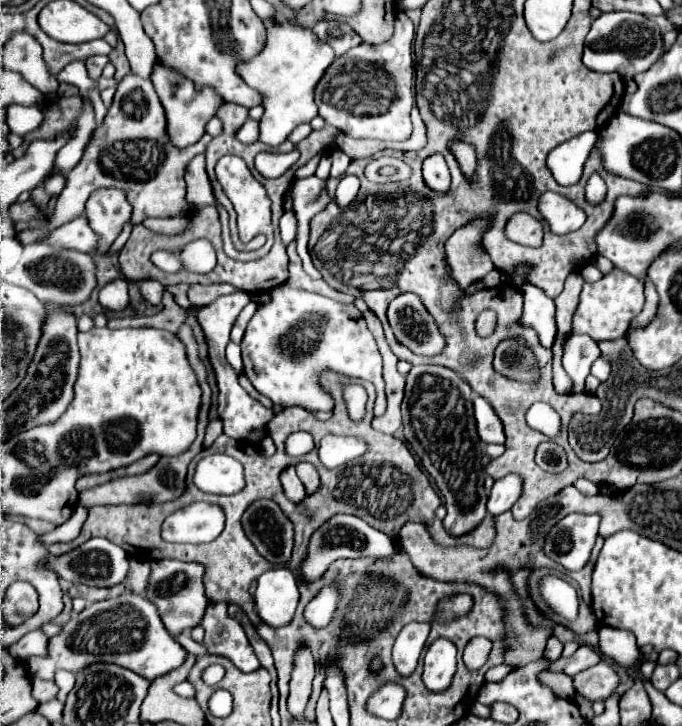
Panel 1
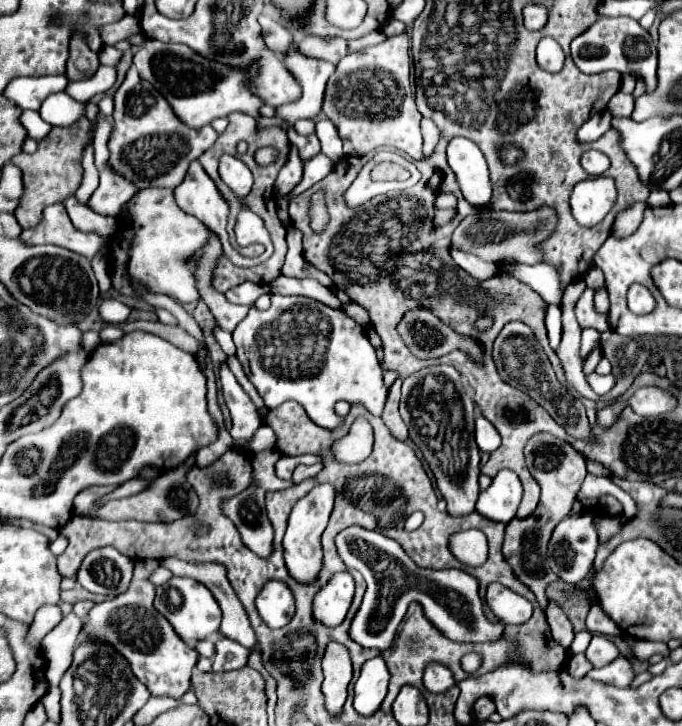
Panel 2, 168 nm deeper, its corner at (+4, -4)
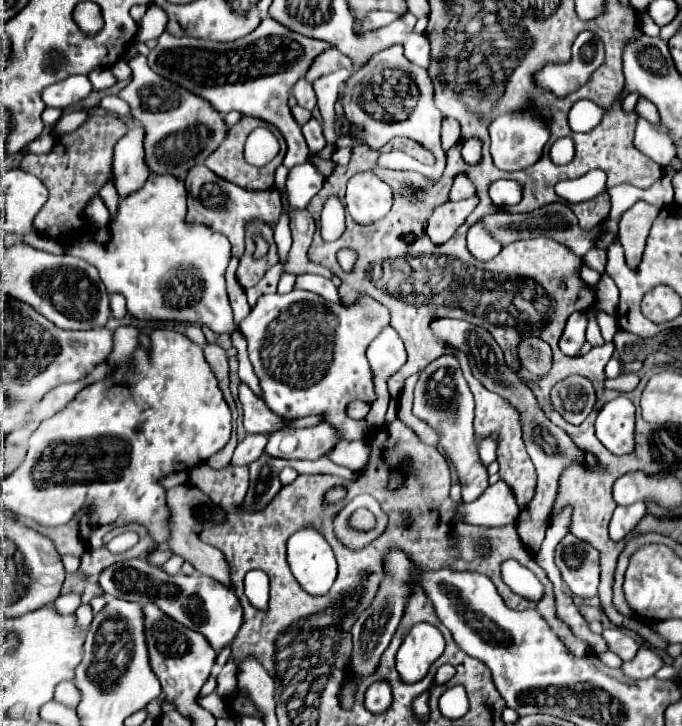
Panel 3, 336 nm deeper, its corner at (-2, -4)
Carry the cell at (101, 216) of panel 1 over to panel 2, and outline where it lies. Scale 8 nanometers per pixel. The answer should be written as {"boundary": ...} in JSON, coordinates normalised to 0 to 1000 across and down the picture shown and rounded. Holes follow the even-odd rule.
{"boundary":[[[157,227],[145,241],[145,258],[130,274],[130,285],[148,296],[174,299],[180,282],[198,266],[201,266],[201,258]]]}

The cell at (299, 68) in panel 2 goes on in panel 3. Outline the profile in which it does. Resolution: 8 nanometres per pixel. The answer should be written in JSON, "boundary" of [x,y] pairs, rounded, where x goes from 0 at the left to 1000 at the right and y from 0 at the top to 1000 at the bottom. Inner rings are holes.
{"boundary":[[[509,95],[488,98],[482,103],[474,103],[459,114],[462,131],[465,131],[465,147],[471,153],[474,163],[474,185],[479,197],[491,196],[491,183],[488,183],[488,158],[491,158],[491,142],[497,136],[497,114],[503,114],[512,106]]]}

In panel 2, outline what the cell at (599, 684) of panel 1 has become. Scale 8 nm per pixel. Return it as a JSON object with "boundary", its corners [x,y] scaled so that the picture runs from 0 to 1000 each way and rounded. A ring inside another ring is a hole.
{"boundary":[[[908,905],[905,910],[893,913],[893,919],[881,919],[881,921],[867,921],[861,927],[861,933],[881,938],[881,941],[893,941],[902,946],[922,946],[931,927],[925,919],[925,910],[919,905]]]}

